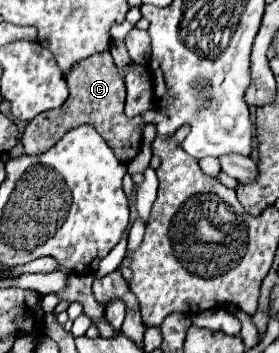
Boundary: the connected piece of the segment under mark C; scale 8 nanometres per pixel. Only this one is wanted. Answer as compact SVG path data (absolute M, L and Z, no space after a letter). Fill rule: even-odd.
M109 52L95 54L87 60L81 62L83 70L71 70L67 76L67 86L69 86L69 98L65 100L63 106L43 112L39 118L33 118L27 128L21 134L21 142L25 148L25 154L39 156L47 152L65 132L71 128L77 128L79 124L91 124L103 140L109 144L109 148L115 152L117 160L123 164L129 164L141 150L141 138L145 124L142 117L127 118L123 112L125 104L125 84L123 78L117 72L117 66L113 64L113 58Z

